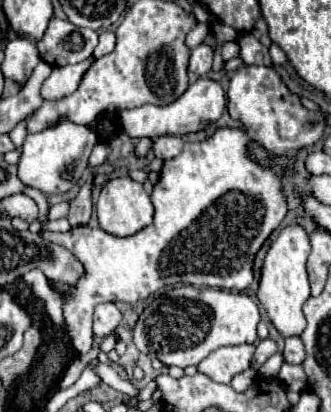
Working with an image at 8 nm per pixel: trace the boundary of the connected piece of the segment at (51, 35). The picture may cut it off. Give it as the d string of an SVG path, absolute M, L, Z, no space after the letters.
M52 19L44 37L38 41L40 57L54 65L74 65L88 59L98 45L98 33L92 29L76 27L66 19Z

